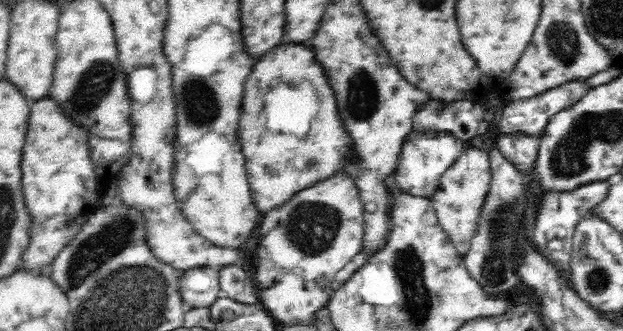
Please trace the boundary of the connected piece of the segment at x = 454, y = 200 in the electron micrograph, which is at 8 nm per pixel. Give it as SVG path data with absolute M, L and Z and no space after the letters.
M468 148L443 173L435 195L430 199L435 215L443 232L452 243L455 251L464 257L469 252L471 240L477 230L481 208L484 206L491 181L489 155L487 150Z

